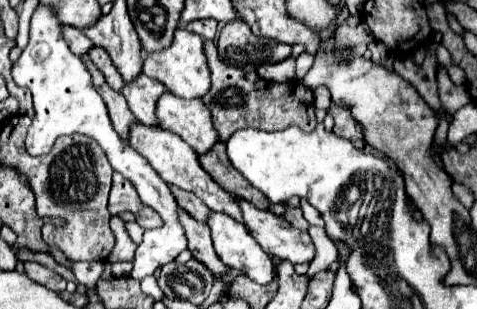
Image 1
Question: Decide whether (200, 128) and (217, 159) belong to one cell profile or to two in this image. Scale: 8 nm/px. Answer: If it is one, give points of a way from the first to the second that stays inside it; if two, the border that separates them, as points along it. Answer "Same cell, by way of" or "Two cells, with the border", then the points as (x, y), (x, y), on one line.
Two cells, with the border (198, 154), (204, 154), (205, 152), (208, 152), (220, 139)

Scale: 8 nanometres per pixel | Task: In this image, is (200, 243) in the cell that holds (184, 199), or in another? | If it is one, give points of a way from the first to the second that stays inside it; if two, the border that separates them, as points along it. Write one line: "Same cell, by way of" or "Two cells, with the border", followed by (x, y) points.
Two cells, with the border (178, 207), (183, 208), (184, 211), (188, 212), (188, 215), (193, 216), (193, 218), (196, 218), (197, 220), (199, 220), (199, 222), (206, 223)

